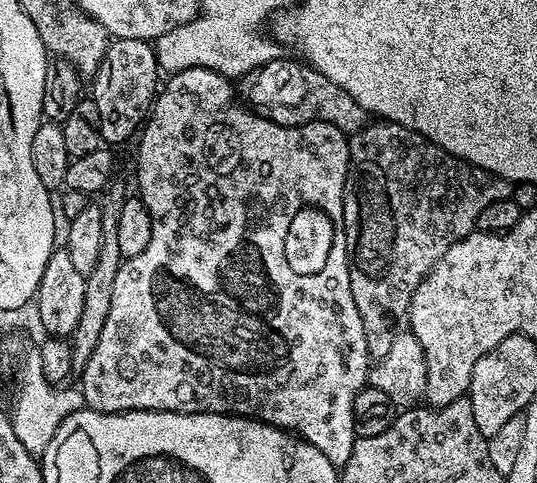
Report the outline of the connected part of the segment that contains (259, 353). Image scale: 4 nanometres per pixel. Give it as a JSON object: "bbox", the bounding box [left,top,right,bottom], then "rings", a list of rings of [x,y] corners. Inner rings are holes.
{"bbox":[80,67,372,467],"rings":[[[192,67],[180,70],[169,78],[170,82],[161,86],[160,92],[154,98],[154,107],[150,116],[146,118],[141,130],[142,150],[138,153],[138,185],[144,207],[148,207],[148,215],[152,215],[152,239],[148,239],[148,247],[140,251],[140,255],[128,257],[123,260],[120,271],[116,271],[116,284],[112,291],[112,307],[108,310],[108,323],[104,323],[104,331],[100,335],[100,343],[96,343],[96,351],[92,351],[92,359],[80,370],[80,388],[84,399],[85,408],[95,409],[101,413],[228,413],[236,417],[249,417],[255,421],[265,421],[268,425],[274,425],[277,429],[287,430],[306,441],[320,455],[324,455],[335,467],[341,467],[348,463],[348,455],[352,453],[352,447],[356,440],[354,431],[354,400],[361,389],[367,388],[370,376],[372,358],[366,340],[364,339],[364,323],[360,323],[360,311],[356,311],[356,303],[352,299],[352,287],[350,286],[350,272],[348,271],[348,255],[346,254],[346,232],[344,231],[344,191],[346,190],[346,176],[350,170],[350,142],[347,134],[344,134],[330,125],[327,121],[313,121],[307,125],[277,125],[275,121],[267,117],[259,117],[257,113],[244,107],[243,102],[236,96],[235,86],[231,78],[215,70]],[[304,208],[319,209],[324,211],[332,219],[332,251],[328,251],[328,263],[324,268],[316,271],[316,275],[296,275],[292,267],[288,267],[288,259],[284,259],[284,239],[288,235],[288,223],[292,223],[292,215]]]}

